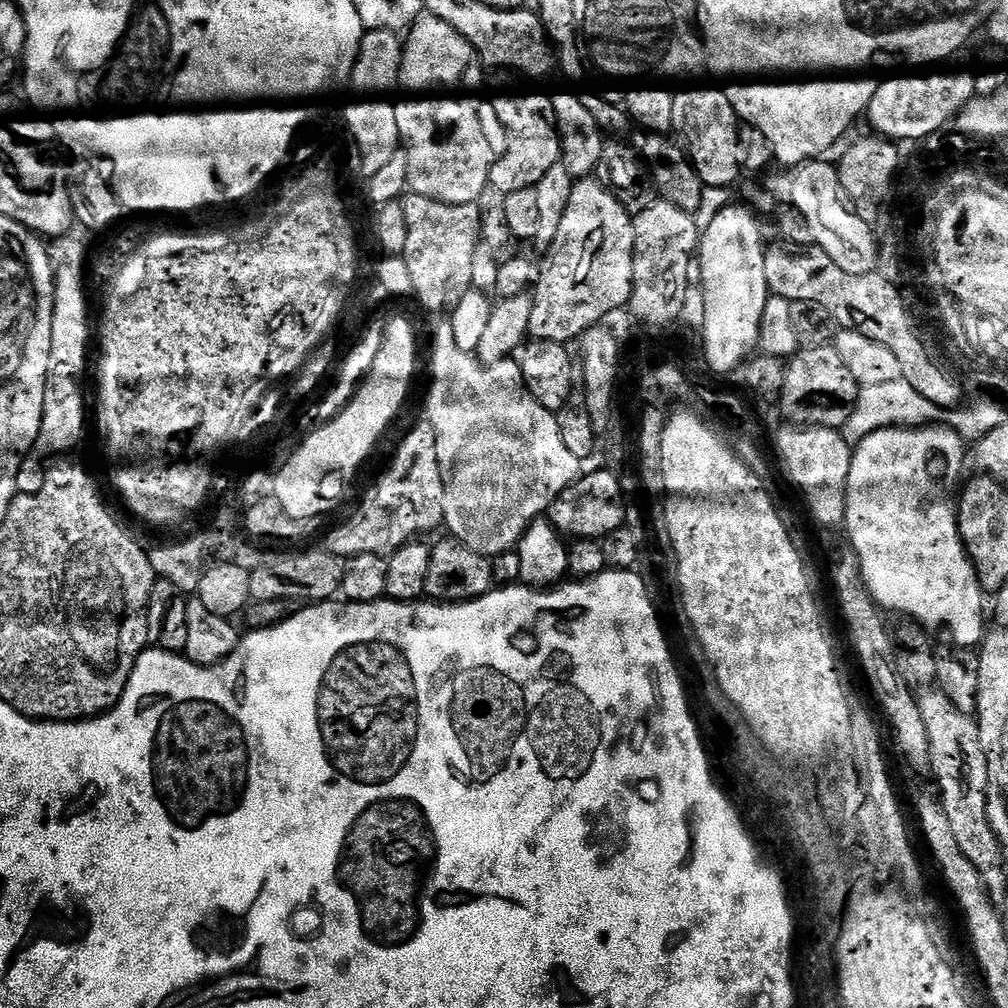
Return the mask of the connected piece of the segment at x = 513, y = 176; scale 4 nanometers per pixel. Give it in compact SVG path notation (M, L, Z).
M508 92L498 97L492 108L508 135L508 149L504 157L501 160L499 157L492 165L491 187L507 193L535 188L546 170L556 165L562 156L551 99L540 92Z

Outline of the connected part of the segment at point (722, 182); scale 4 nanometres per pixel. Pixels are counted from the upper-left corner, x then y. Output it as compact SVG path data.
M719 87L717 88L692 88L689 92L678 92L674 95L674 126L672 132L678 137L684 153L696 167L696 172L702 182L709 189L728 188L742 173L742 140L740 144L740 128L742 121L737 116L730 98Z

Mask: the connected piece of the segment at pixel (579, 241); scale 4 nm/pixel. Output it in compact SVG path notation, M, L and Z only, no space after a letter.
M580 178L572 185L572 193L570 194L570 202L566 206L566 214L562 214L562 226L558 226L558 234L554 234L554 242L546 249L548 261L541 263L540 276L534 285L534 291L531 293L533 300L533 310L530 315L530 324L528 336L532 340L549 340L550 342L558 342L567 345L568 340L575 341L588 328L599 325L601 322L607 321L606 318L611 312L616 312L620 307L627 305L632 299L632 271L634 270L634 226L632 225L633 213L625 210L618 202L618 198L614 198L614 194L608 189L603 188L599 180L595 178Z

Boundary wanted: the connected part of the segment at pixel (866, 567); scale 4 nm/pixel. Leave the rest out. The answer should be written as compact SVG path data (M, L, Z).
M943 426L883 428L870 434L852 453L843 527L848 528L851 551L860 560L862 578L881 609L901 612L901 617L925 626L945 624L959 647L975 649L986 635L986 593L964 549L956 521L960 471L964 464L966 468L964 440L961 433Z

